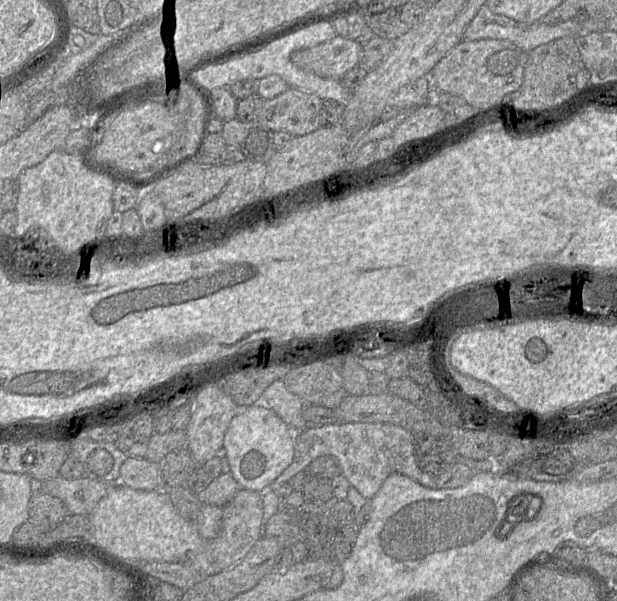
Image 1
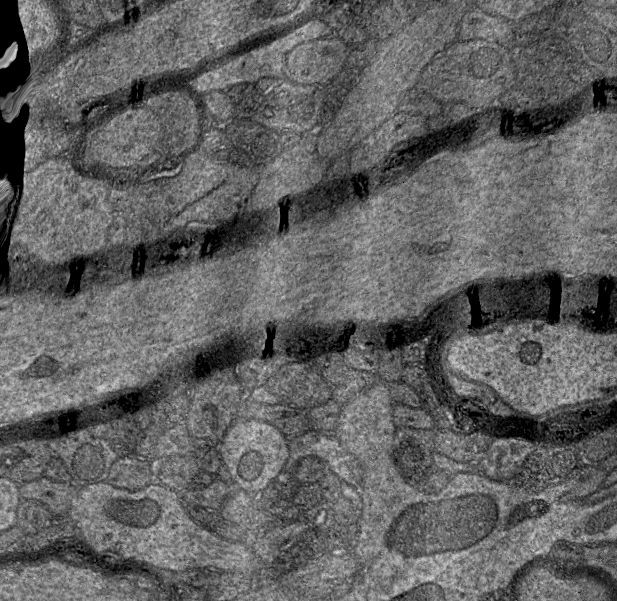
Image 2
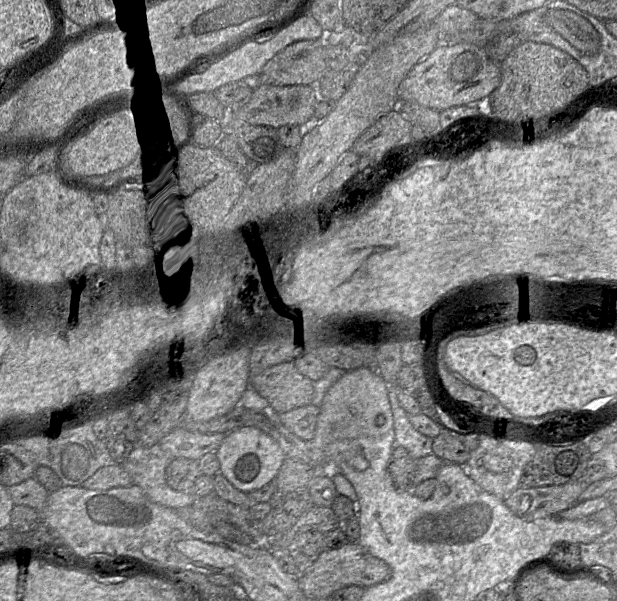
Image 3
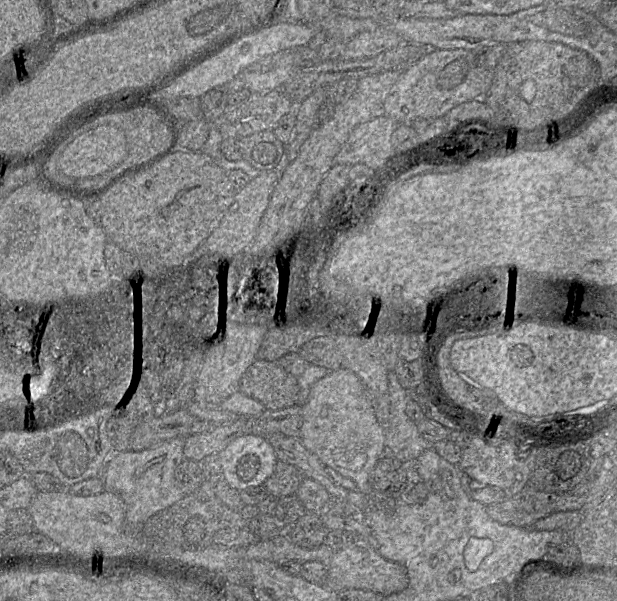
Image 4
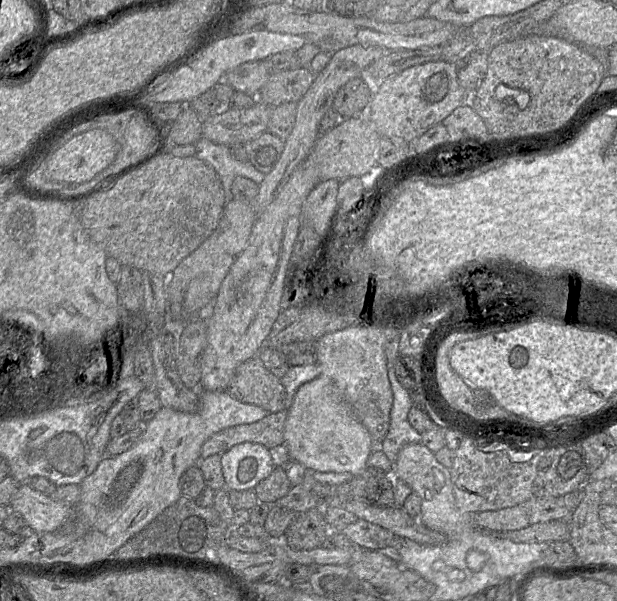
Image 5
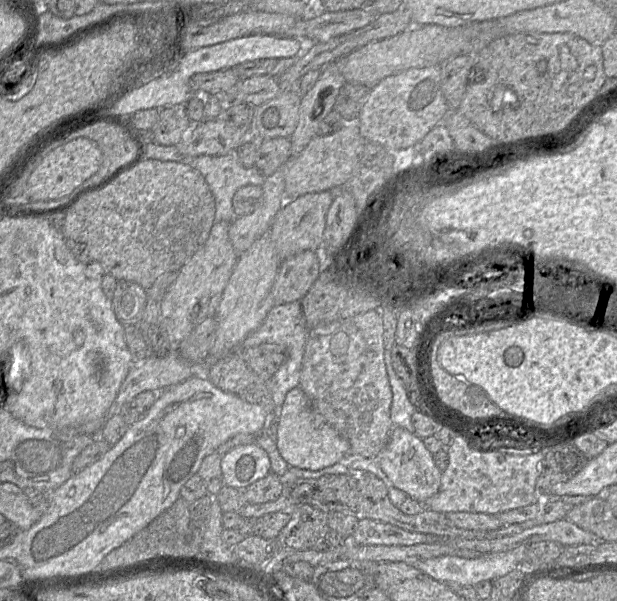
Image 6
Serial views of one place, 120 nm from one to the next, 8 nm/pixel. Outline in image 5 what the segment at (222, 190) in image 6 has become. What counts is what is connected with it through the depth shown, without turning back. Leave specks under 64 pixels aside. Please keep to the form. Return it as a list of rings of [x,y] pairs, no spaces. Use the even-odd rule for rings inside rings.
[[[201,137],[195,143],[195,147],[194,156],[209,164],[217,173],[223,186],[226,203],[234,199],[231,188],[237,176],[249,178],[257,184],[264,180],[264,173],[257,170],[249,161],[236,160],[227,145]]]

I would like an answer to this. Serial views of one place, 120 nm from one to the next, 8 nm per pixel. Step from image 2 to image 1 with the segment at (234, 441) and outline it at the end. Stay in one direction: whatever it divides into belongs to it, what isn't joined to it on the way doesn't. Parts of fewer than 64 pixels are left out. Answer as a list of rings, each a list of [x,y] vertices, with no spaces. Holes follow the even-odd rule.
[[[253,404],[242,408],[230,421],[224,436],[222,456],[227,459],[230,473],[241,488],[262,493],[291,464],[294,440],[293,429],[272,409],[264,404]]]

